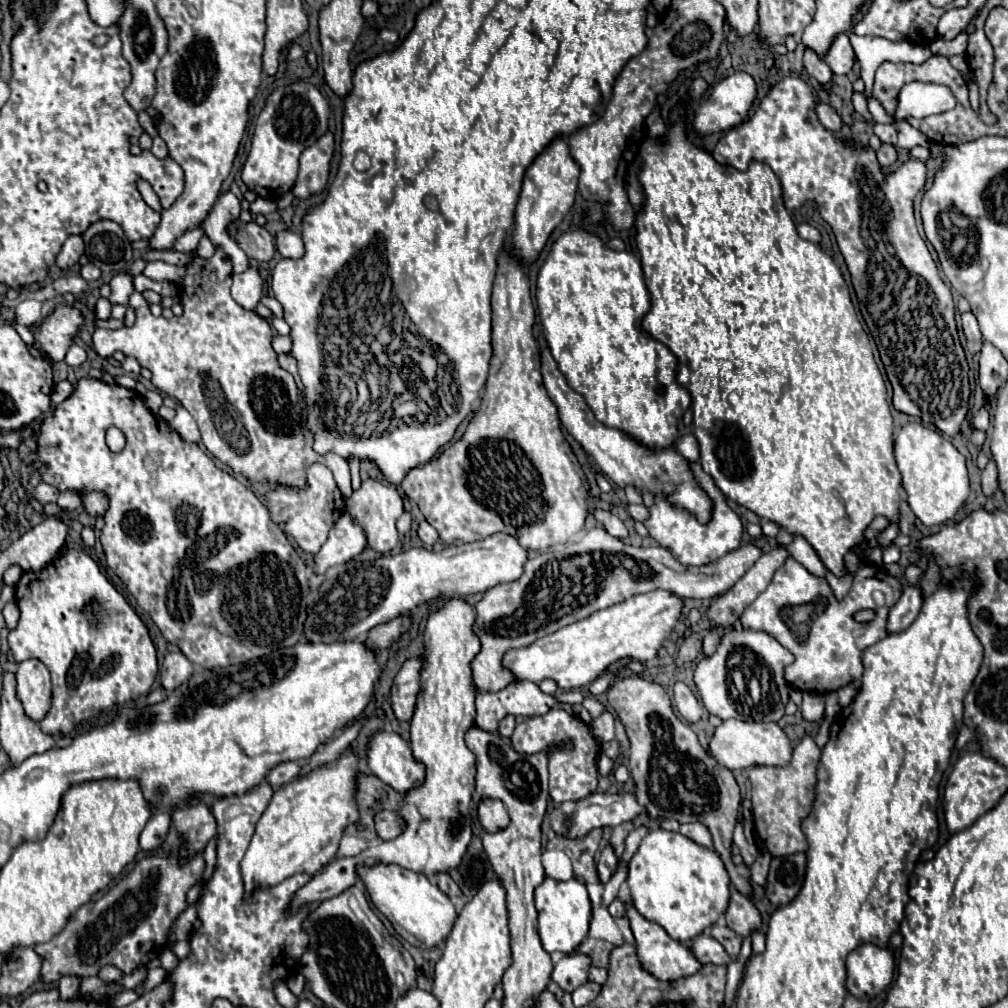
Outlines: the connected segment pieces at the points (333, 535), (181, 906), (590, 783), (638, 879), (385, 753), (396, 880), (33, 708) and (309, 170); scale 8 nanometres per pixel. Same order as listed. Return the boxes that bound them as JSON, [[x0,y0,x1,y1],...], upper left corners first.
[[314,514,368,574],[34,854,204,984],[512,708,600,804],[628,830,730,942],[368,732,424,794],[356,864,456,948],[16,660,52,722],[292,132,334,198]]

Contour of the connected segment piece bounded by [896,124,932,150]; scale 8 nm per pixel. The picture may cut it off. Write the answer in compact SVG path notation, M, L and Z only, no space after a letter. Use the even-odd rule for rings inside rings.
M906 124L906 132L898 132L898 148L914 148L914 146L926 146L930 148L932 140L928 140L928 136L924 136L918 128Z

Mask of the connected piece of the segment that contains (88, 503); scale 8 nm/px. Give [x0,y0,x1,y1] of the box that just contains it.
[84,492,108,516]

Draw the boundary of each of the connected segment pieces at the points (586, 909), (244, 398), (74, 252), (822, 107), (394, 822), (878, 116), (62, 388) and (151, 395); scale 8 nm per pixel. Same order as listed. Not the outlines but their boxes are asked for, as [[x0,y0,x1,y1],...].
[[536,878,592,954],[94,246,352,498],[56,235,85,269],[816,102,842,132],[376,810,404,840],[868,96,892,122],[52,380,74,406],[144,390,163,414]]

